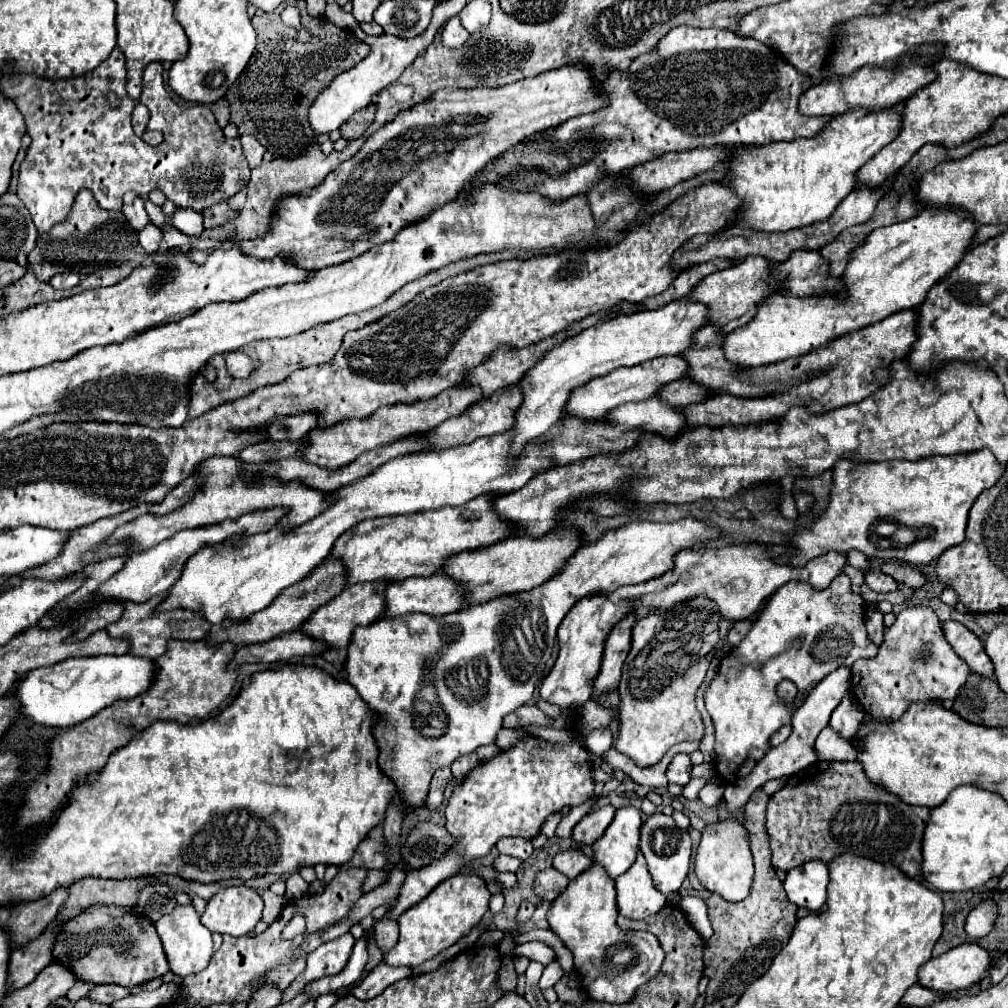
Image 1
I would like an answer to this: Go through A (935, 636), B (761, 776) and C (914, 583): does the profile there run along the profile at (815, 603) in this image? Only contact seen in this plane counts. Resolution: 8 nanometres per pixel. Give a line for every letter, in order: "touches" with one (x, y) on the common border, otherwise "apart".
A: touches (865, 658)
B: touches (825, 677)
C: apart

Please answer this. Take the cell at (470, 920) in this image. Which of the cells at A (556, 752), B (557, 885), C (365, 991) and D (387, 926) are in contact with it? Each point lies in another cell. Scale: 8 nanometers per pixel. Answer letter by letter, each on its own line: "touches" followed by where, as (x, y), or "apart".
A: touches (428, 893)
B: apart
C: touches (396, 966)
D: touches (397, 938)

